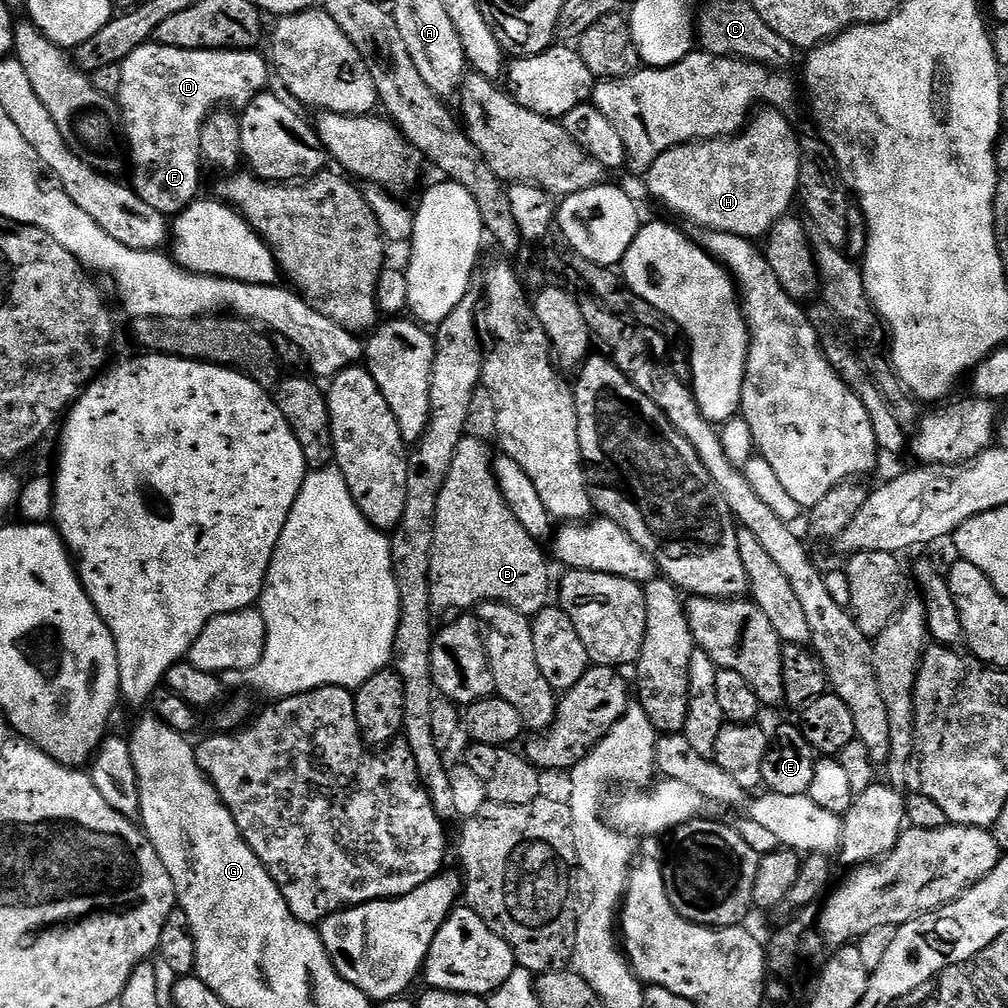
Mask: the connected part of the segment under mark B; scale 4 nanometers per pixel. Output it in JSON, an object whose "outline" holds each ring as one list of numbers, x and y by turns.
{"outline":[[472,434,465,435,463,440,458,442,458,450,454,454,454,462,450,466,450,474,446,478,446,482,440,491,438,498,438,506,436,507,436,525,434,526,434,542,432,543,432,557,430,558,430,598,432,599,433,609,444,612,455,613,457,610,472,610,481,604,489,602,499,602,501,604,509,604,512,608,517,608,519,612,531,618,542,609,549,607,548,600,548,564,544,561,544,552,541,545,534,538,530,538,530,534,526,534,526,530,522,530,522,526,518,522,518,518,514,518,514,514,510,514,510,506,506,506,506,502,502,498,502,494,498,488,496,475,492,472,493,453,488,453,488,448,480,440,475,440]]}

